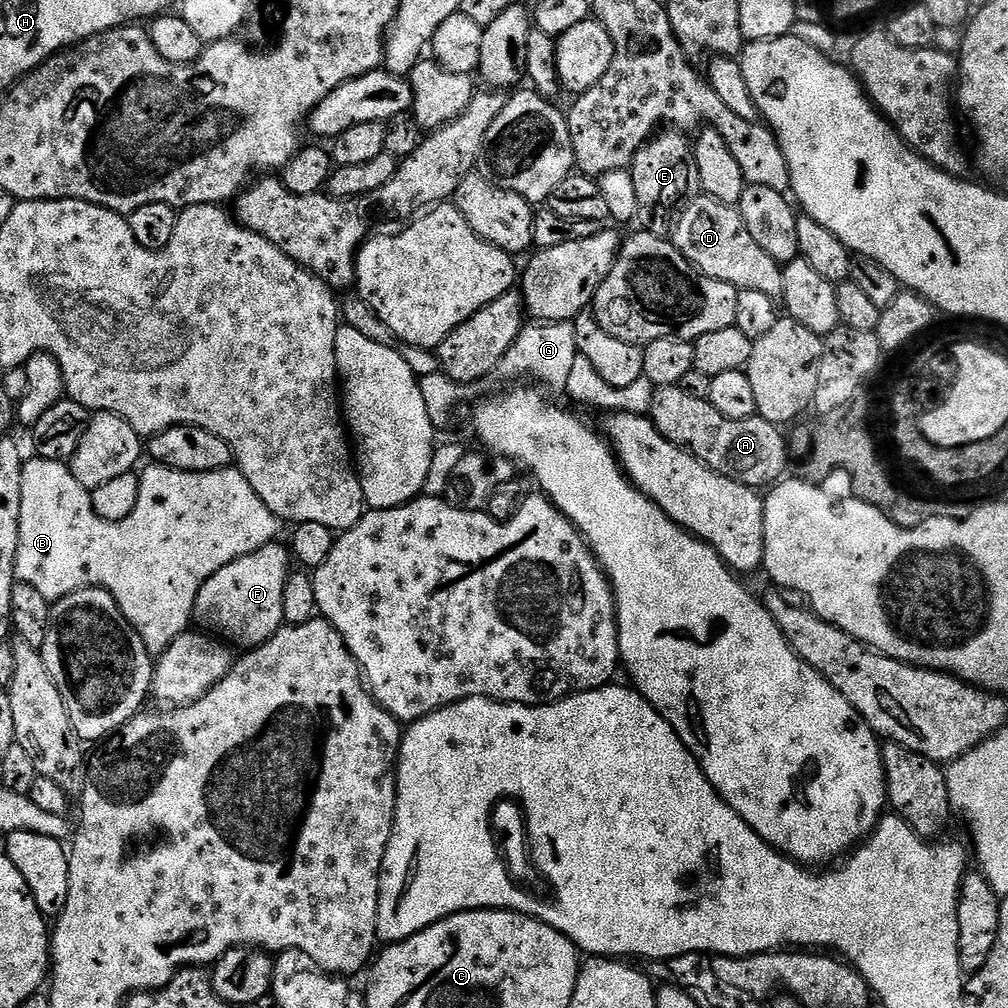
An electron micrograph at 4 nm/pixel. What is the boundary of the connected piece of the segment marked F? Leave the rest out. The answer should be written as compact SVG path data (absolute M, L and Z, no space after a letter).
M273 542L222 566L200 588L192 619L205 633L240 650L265 644L284 624L282 594L290 575L290 552L280 542Z

